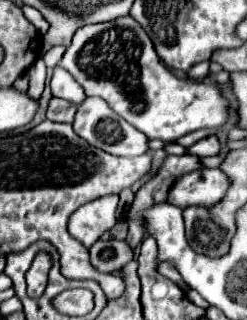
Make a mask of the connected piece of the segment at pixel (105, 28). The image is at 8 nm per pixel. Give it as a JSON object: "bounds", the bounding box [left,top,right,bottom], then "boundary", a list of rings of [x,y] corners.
{"bounds":[58,16,230,142],"boundary":[[[130,16],[82,26],[74,34],[58,66],[76,78],[86,96],[104,98],[116,114],[148,138],[176,142],[188,132],[220,126],[230,118],[230,102],[222,96],[218,82],[212,78],[176,78],[160,64],[148,34],[144,34],[142,26]]]}

